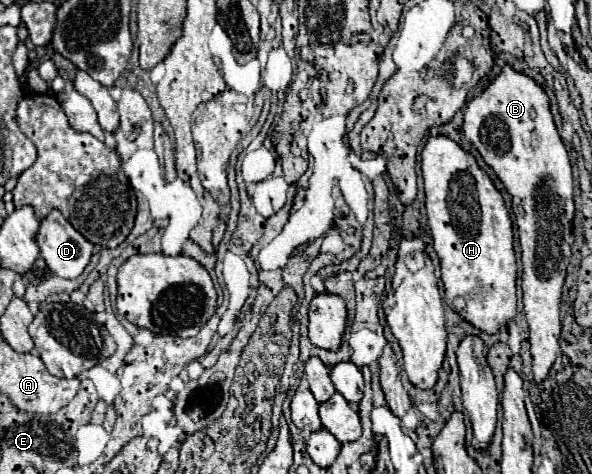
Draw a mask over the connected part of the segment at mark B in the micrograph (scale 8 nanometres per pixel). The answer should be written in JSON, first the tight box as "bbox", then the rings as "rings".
{"bbox":[463,64,573,382],"rings":[[[505,64],[499,76],[479,94],[475,96],[465,108],[465,122],[463,132],[467,140],[481,152],[483,160],[495,170],[499,180],[503,182],[505,190],[511,194],[513,202],[523,208],[523,214],[517,214],[517,228],[519,228],[519,242],[521,242],[521,262],[523,262],[523,310],[531,330],[531,354],[533,354],[533,376],[535,382],[541,382],[559,352],[559,334],[561,334],[561,320],[559,320],[559,300],[561,288],[565,282],[565,268],[571,258],[571,244],[573,244],[573,174],[567,150],[563,140],[557,132],[549,96],[541,84],[537,84],[531,76],[513,70]]]}

